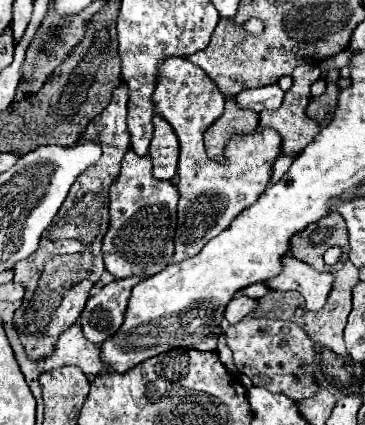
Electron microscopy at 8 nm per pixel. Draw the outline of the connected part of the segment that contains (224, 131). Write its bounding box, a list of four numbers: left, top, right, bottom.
[204,96,260,160]

